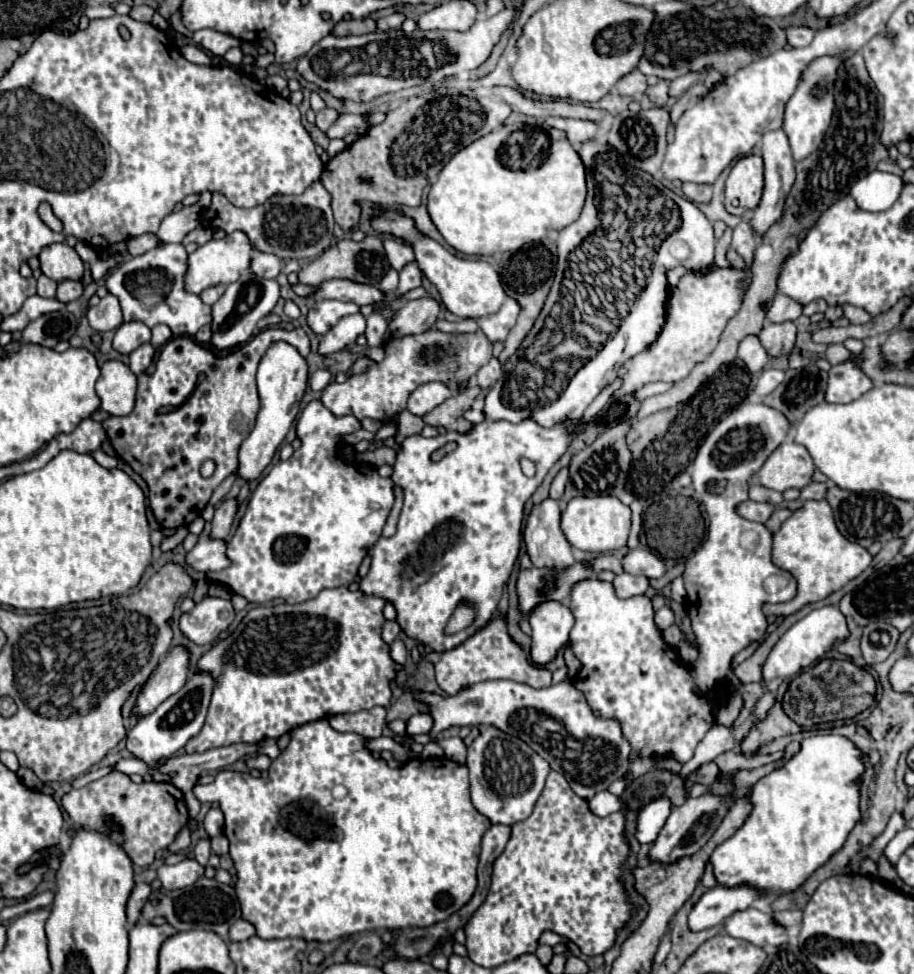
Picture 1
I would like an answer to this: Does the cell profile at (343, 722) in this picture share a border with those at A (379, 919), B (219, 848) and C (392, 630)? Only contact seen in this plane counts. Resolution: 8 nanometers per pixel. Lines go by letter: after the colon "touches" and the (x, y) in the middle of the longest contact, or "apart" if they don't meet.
A: touches (345, 731)
B: apart
C: apart

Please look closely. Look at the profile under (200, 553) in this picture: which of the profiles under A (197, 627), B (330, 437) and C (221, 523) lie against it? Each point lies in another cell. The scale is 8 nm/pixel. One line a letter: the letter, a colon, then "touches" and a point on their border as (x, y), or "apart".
A: apart
B: touches (226, 556)
C: touches (214, 538)

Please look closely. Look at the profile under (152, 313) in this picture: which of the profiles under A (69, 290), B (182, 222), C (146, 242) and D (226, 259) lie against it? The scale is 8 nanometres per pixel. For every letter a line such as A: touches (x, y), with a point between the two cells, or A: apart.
A: apart
B: touches (173, 242)
C: touches (145, 252)
D: touches (185, 279)

